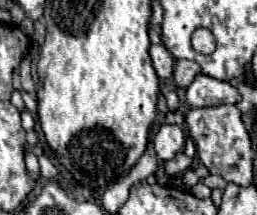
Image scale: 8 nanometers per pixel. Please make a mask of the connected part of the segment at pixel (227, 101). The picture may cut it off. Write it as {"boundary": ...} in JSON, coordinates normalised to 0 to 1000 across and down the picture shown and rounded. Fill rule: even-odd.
{"boundary":[[[778,340],[724,414],[724,470],[739,498],[911,488],[926,470],[926,423],[879,377],[848,377]]]}

